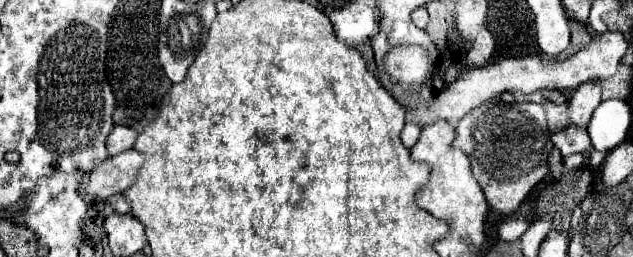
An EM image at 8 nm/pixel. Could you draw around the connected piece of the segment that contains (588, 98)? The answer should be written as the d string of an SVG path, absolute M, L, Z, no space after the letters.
M590 80L590 84L582 84L582 88L578 88L574 92L570 106L568 106L568 114L570 114L570 120L574 126L586 128L592 112L602 102L600 96L602 96L602 82L600 80Z

